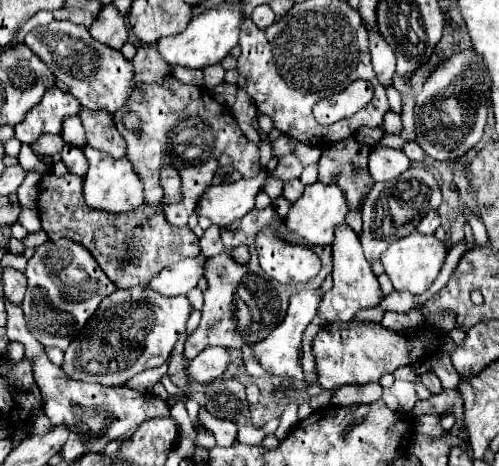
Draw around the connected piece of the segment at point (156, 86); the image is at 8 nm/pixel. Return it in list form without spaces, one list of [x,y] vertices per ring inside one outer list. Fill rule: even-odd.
[[[167,75],[163,83],[143,83],[141,89],[133,91],[129,101],[113,115],[115,127],[127,143],[127,159],[137,169],[141,181],[145,181],[145,201],[151,205],[163,205],[163,189],[159,185],[159,171],[167,161],[175,161],[177,153],[201,153],[201,161],[187,163],[183,167],[183,201],[177,205],[163,205],[165,219],[175,227],[185,227],[187,219],[197,207],[197,201],[211,185],[219,167],[239,169],[249,179],[263,171],[259,161],[259,147],[251,143],[239,129],[231,109],[221,105],[209,89],[197,85],[185,85],[173,75]],[[135,111],[143,121],[143,135],[135,137],[123,127],[123,115]]]

